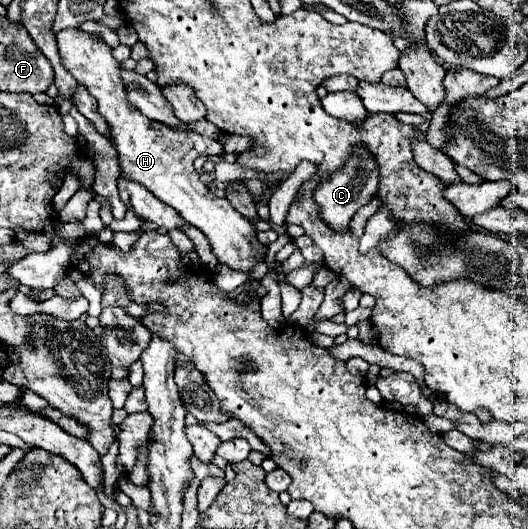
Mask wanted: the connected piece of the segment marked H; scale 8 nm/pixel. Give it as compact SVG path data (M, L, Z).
M64 29L56 33L56 39L64 67L90 91L92 97L96 97L98 113L110 125L110 141L118 151L120 177L140 183L156 199L174 207L190 225L198 227L208 237L220 263L242 273L250 273L258 263L262 263L266 245L258 241L254 225L242 217L228 199L216 197L200 181L200 175L194 169L194 161L202 153L222 153L222 143L198 133L180 133L180 129L168 129L168 125L160 125L160 121L152 121L132 107L126 101L126 91L120 81L120 63L112 57L106 43L92 39L80 29Z

